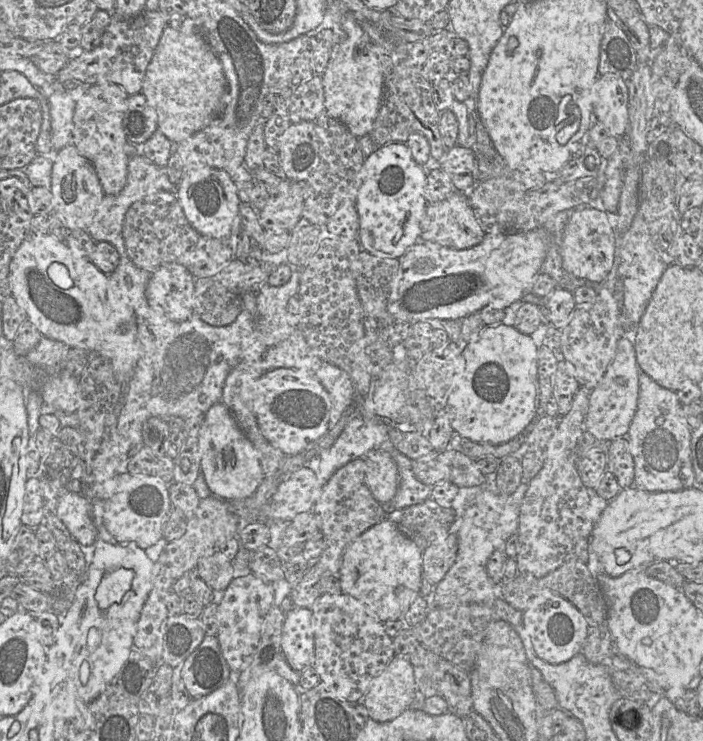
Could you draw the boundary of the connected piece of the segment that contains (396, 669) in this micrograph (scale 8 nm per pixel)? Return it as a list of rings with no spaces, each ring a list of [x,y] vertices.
[[[396,654],[386,668],[370,683],[368,691],[362,699],[369,718],[376,722],[393,720],[410,707],[416,692],[414,666],[407,655]]]

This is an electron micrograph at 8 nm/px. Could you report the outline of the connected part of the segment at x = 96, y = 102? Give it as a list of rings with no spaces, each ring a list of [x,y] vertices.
[[[116,84],[88,86],[78,100],[73,117],[72,145],[94,166],[105,195],[118,195],[126,185],[129,156],[125,152],[123,119],[128,94]]]

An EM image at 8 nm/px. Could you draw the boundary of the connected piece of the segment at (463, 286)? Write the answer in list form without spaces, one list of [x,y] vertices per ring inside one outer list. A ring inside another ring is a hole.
[[[540,227],[526,232],[516,232],[509,234],[497,234],[497,235],[485,235],[484,239],[477,245],[471,248],[455,249],[440,245],[431,241],[418,241],[411,246],[406,253],[400,258],[399,270],[392,281],[389,297],[388,297],[388,311],[395,321],[414,323],[417,321],[428,320],[432,322],[438,322],[446,319],[463,319],[471,314],[478,313],[482,308],[490,306],[492,308],[505,309],[512,303],[520,300],[526,293],[530,292],[532,284],[540,273],[540,268],[548,250],[548,232],[545,228]],[[420,259],[430,259],[434,268],[427,274],[419,274],[415,271],[415,264]]]

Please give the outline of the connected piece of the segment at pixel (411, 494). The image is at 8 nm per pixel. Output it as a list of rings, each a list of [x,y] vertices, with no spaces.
[[[395,448],[389,450],[396,463],[399,485],[394,498],[383,505],[388,511],[395,511],[424,502],[431,497],[432,487],[420,482],[413,473],[412,461]]]

